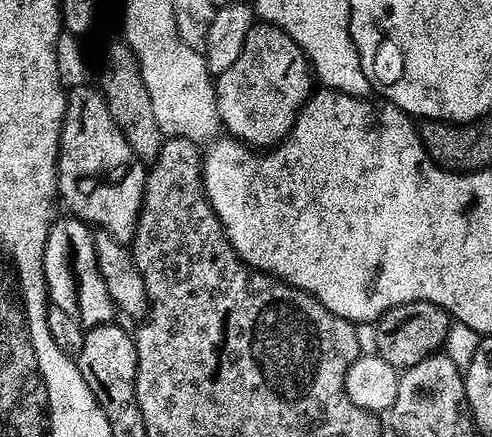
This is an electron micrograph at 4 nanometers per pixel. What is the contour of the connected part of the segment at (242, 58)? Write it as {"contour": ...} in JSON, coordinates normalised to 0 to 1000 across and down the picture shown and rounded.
{"contour":[[[522,50],[492,103],[492,121],[484,121],[484,140],[435,190],[453,297],[514,341],[551,341],[583,314],[636,199],[638,174],[616,112],[571,62]]]}

